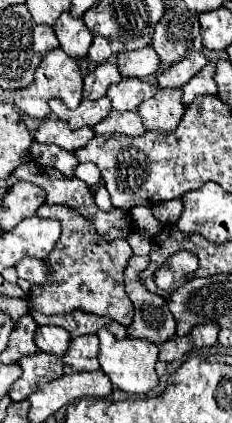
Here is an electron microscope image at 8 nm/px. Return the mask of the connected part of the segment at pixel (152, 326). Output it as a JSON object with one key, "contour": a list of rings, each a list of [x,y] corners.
{"contour":[[[132,256],[124,268],[126,294],[134,304],[134,318],[128,326],[130,338],[144,338],[154,344],[162,344],[176,334],[176,322],[170,314],[166,300],[148,292],[134,274],[134,262],[148,262],[148,256]]]}

